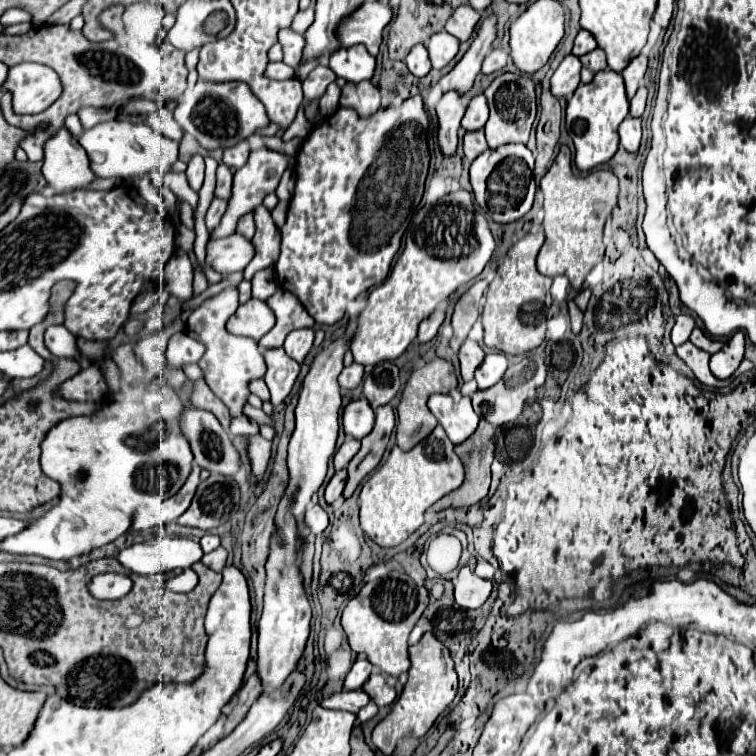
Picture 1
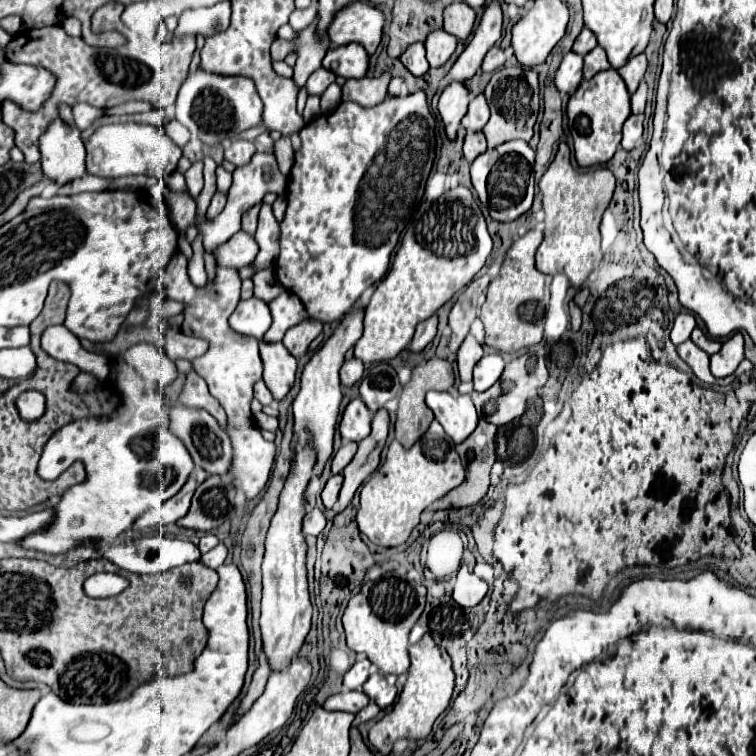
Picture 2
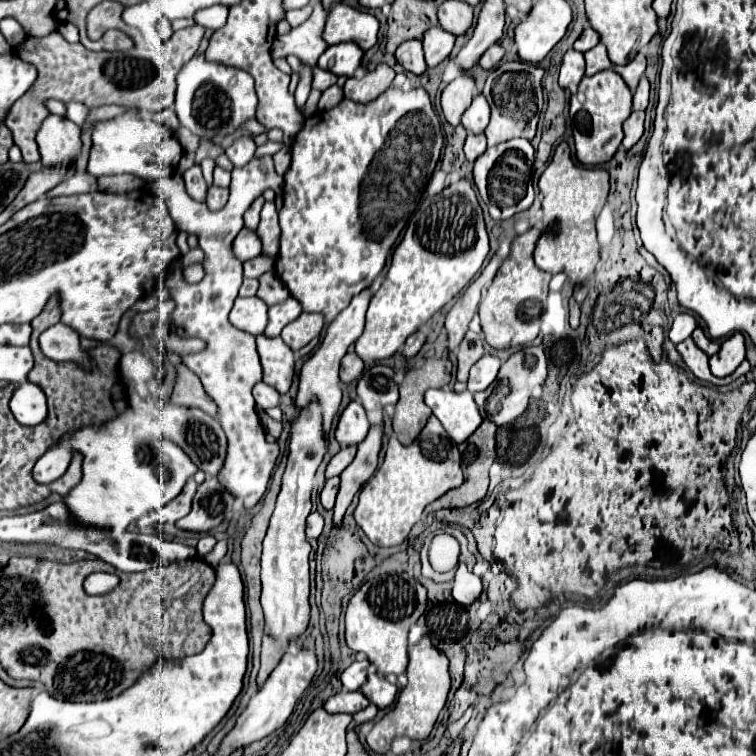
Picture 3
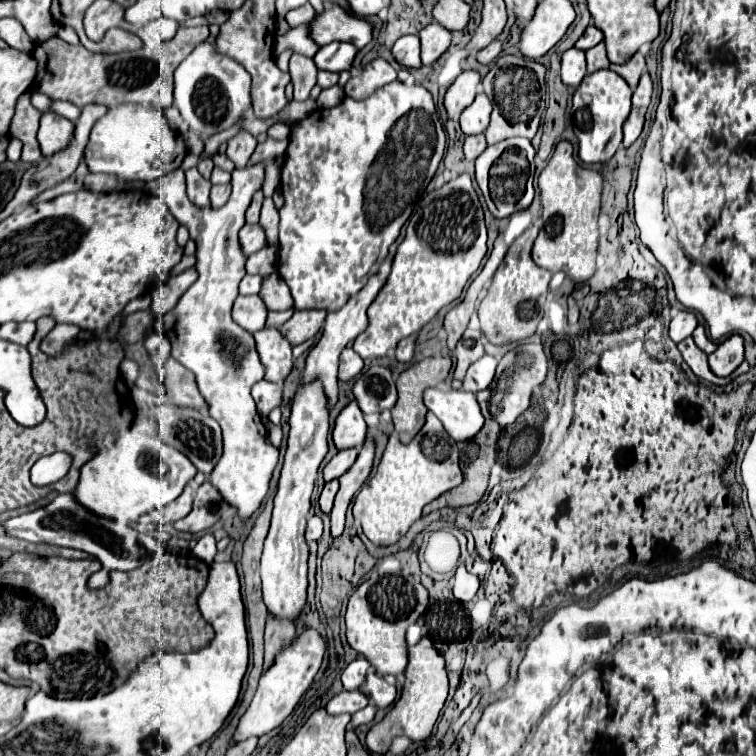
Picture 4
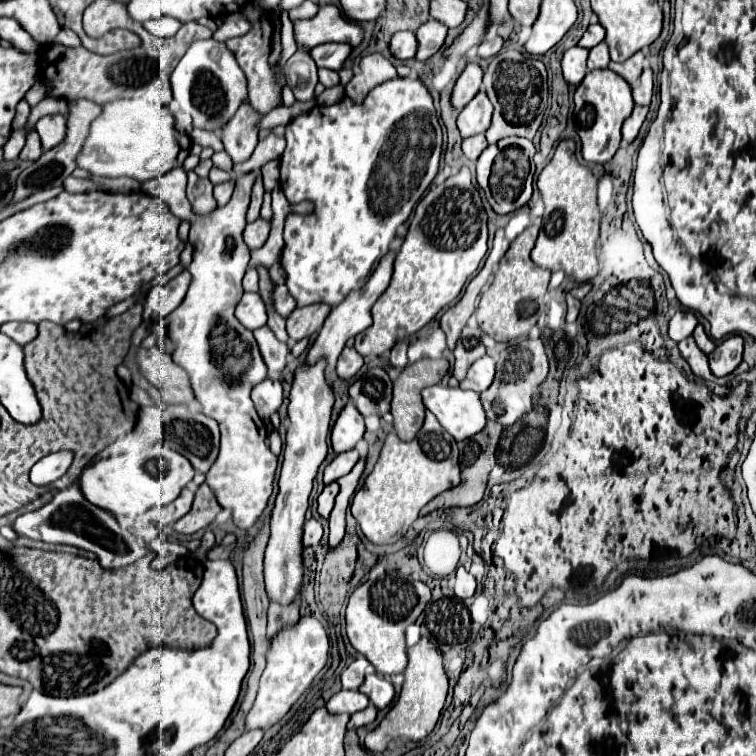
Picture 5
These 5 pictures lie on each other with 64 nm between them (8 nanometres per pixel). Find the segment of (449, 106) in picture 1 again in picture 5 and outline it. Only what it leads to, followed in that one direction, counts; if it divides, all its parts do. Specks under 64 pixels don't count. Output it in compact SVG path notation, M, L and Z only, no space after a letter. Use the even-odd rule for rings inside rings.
M468 64L460 74L460 78L456 80L456 86L450 96L450 104L454 106L454 110L460 112L476 96L480 84L482 84L482 68L476 64Z

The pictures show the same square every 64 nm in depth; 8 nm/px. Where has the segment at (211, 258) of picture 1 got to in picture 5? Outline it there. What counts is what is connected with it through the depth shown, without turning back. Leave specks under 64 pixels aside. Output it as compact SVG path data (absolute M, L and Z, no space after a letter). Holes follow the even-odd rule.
M258 218L256 222L248 224L244 228L244 242L250 250L256 250L260 246L264 246L264 242L268 240L268 232L270 232L270 224L262 218Z

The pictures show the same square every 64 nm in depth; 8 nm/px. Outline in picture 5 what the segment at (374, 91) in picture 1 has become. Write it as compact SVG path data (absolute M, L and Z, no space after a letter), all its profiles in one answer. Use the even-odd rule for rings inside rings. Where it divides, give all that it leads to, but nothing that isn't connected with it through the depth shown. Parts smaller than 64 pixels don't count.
M370 54L362 58L360 72L356 72L354 78L346 84L346 96L352 98L356 104L360 104L372 88L396 76L398 76L396 68L390 60L386 60L382 54Z

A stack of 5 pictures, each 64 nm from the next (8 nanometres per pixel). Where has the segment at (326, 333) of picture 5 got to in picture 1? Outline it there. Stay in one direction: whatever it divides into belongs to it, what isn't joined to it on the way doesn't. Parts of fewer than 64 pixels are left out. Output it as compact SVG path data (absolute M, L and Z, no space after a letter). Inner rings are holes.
M350 330L342 338L334 340L330 346L326 346L324 352L314 358L310 372L304 378L304 388L302 388L302 394L300 394L300 400L296 406L296 430L288 444L290 482L280 500L274 528L276 528L276 532L280 532L284 516L292 514L296 520L296 526L298 526L300 544L304 544L304 532L308 530L308 526L304 524L306 506L310 504L312 494L316 494L318 488L322 486L326 472L328 472L328 460L336 450L336 438L338 438L338 430L340 430L340 406L342 406L342 394L340 394L340 386L338 386L336 378L342 372L342 358L348 348L348 338L350 338Z

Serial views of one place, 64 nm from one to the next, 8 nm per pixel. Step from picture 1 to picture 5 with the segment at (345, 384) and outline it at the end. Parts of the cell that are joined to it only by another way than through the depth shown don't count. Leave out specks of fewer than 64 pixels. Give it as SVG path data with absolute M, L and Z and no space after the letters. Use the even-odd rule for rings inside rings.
M344 348L342 350L342 354L340 354L340 358L338 358L338 368L336 368L336 374L338 374L338 378L342 378L342 380L348 380L348 378L352 378L360 368L362 368L362 356L354 350L354 348Z

